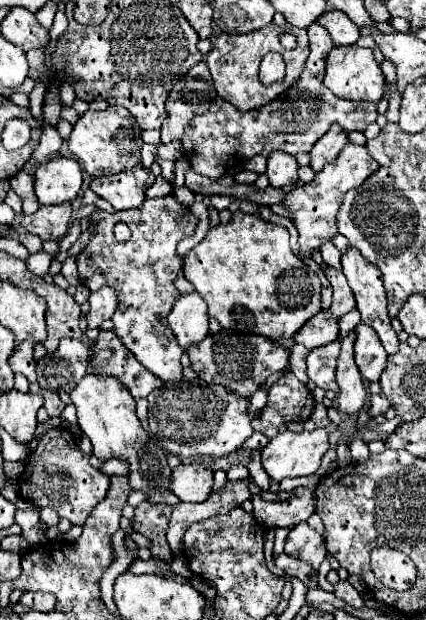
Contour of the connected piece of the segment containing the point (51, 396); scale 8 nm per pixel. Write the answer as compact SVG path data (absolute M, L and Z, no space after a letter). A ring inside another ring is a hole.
M37 382L30 384L29 392L40 393L44 398L44 408L46 409L50 417L59 417L61 415L61 410L63 410L63 402L57 392L51 392L51 390L45 390L41 388Z

